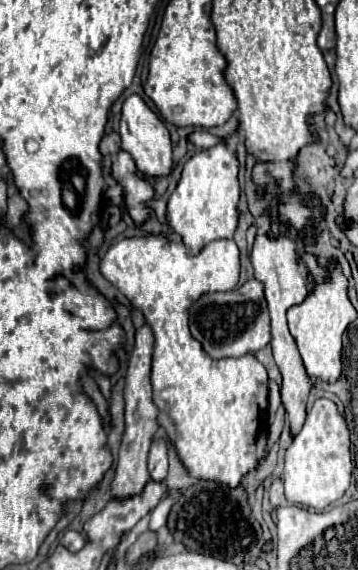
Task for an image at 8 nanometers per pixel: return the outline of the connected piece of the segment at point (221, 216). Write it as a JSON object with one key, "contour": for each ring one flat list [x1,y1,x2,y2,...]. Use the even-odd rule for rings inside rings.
{"contour":[[219,141,215,147,197,151,185,165,183,165,183,173,181,179,177,183,177,189,173,191,173,195,169,197,169,205,167,205,167,221,173,227,173,231,177,235,183,237,183,243,189,247,189,253,195,255,197,251,201,251,201,247,205,247,205,243,211,243,213,239,233,239,233,233,237,229,239,223,239,159,233,151,229,151,225,141]]}

